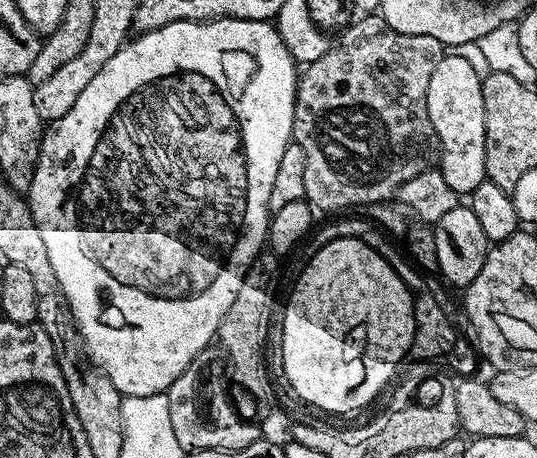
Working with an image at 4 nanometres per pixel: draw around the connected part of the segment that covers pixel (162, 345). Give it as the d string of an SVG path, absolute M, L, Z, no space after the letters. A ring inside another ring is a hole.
M228 16L210 22L178 20L128 39L123 48L101 66L93 82L85 86L69 114L50 121L44 131L39 142L39 161L29 189L31 213L37 222L37 230L41 230L57 282L61 282L61 290L71 307L86 355L95 359L92 360L94 367L103 372L123 396L152 396L166 392L181 374L185 374L189 362L218 337L221 318L225 318L229 306L233 306L233 298L237 298L237 290L241 290L249 266L265 248L269 190L273 190L281 154L285 154L285 146L293 140L296 83L295 59L289 50L285 50L274 23Z

